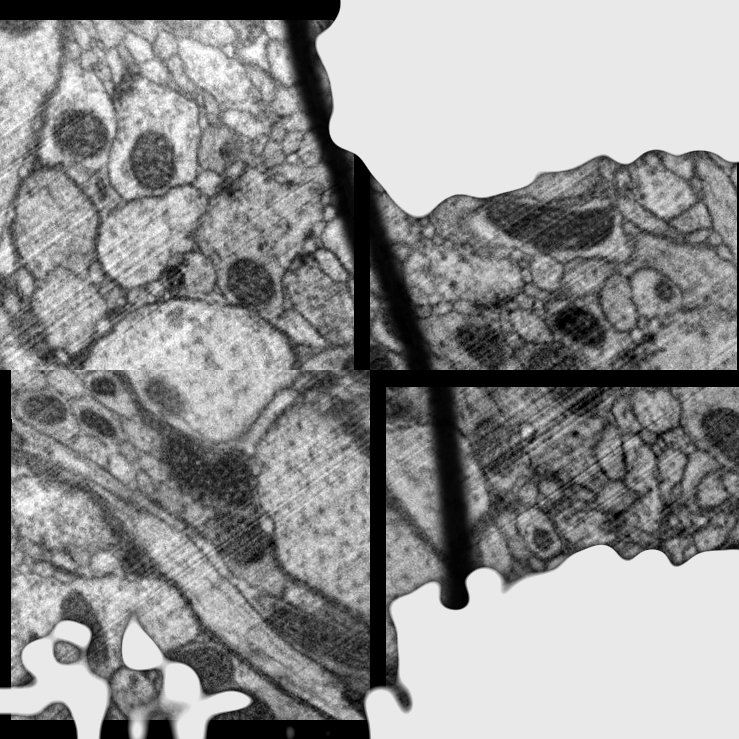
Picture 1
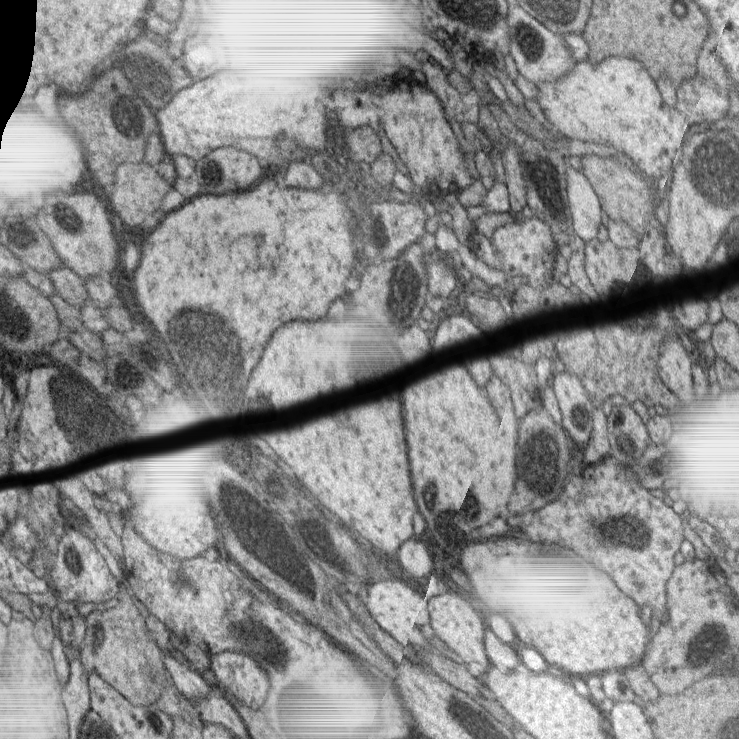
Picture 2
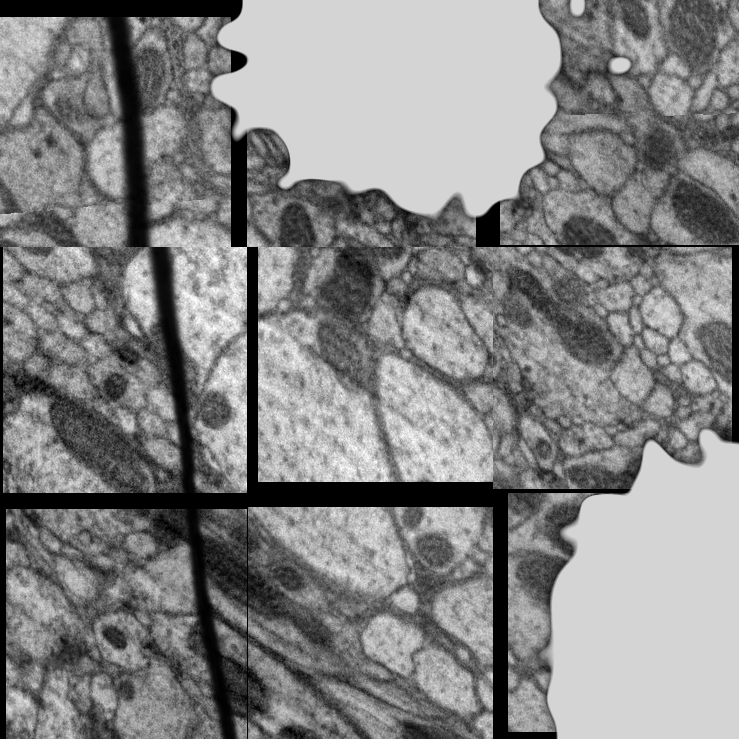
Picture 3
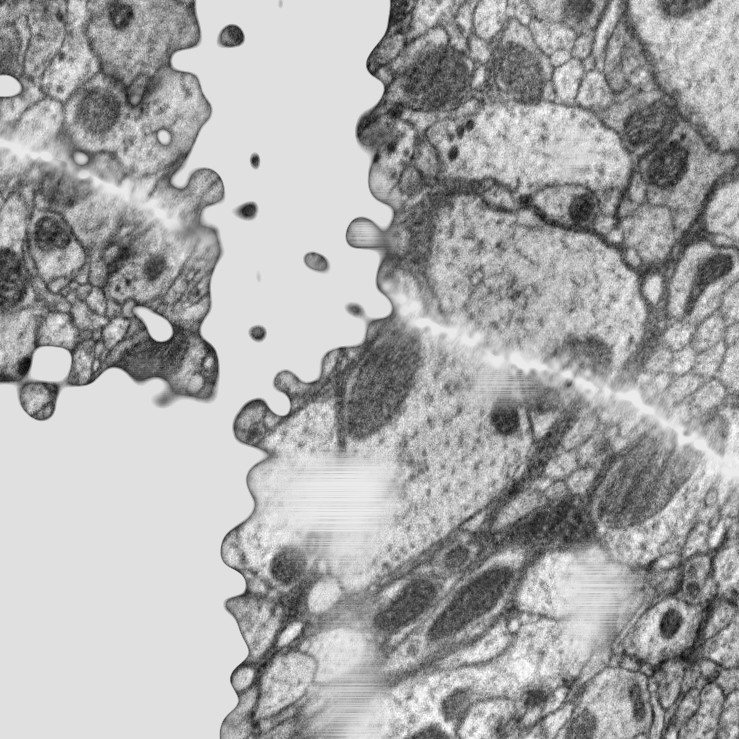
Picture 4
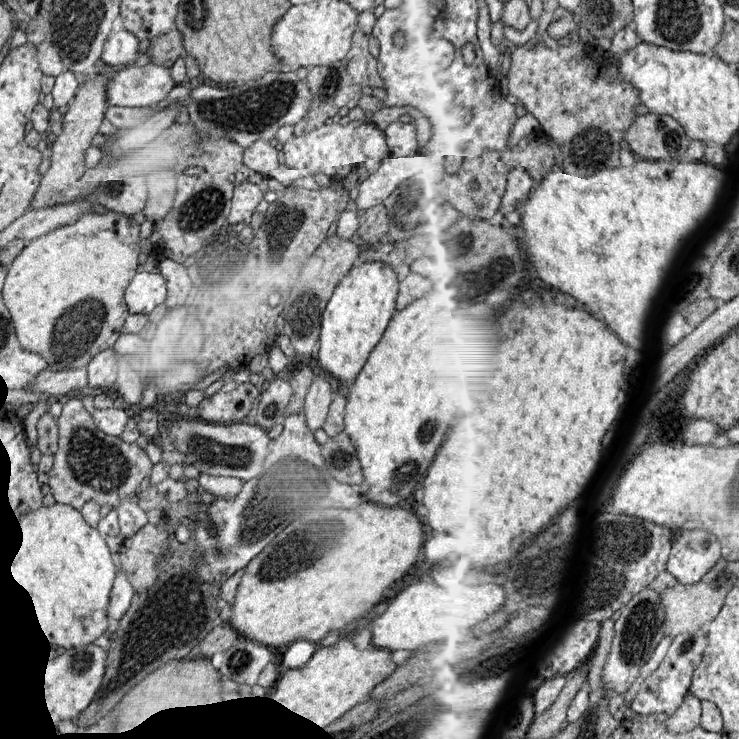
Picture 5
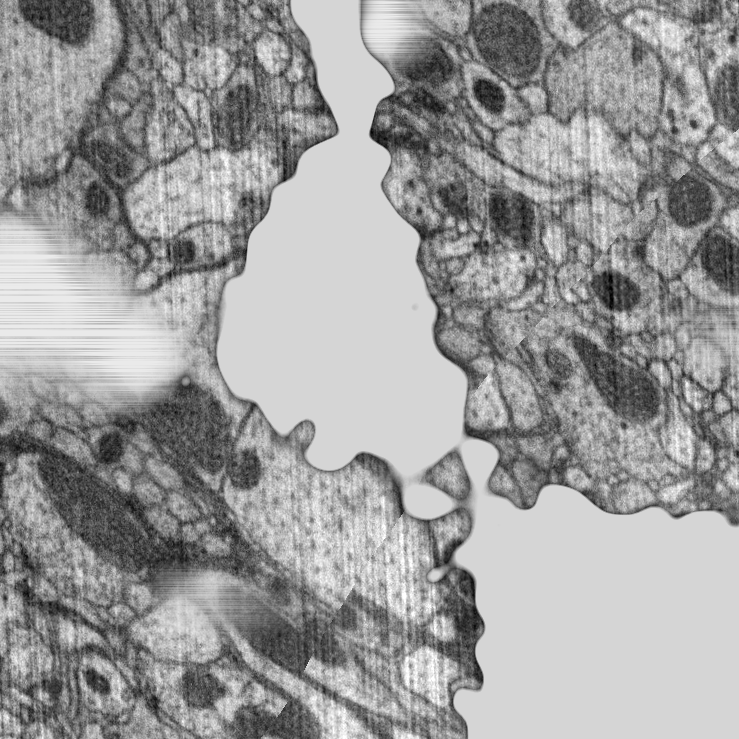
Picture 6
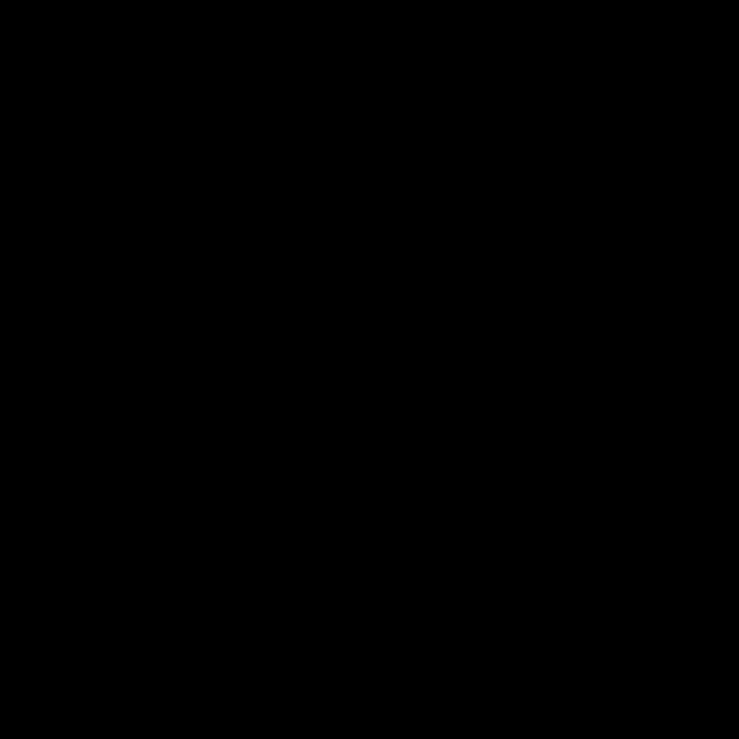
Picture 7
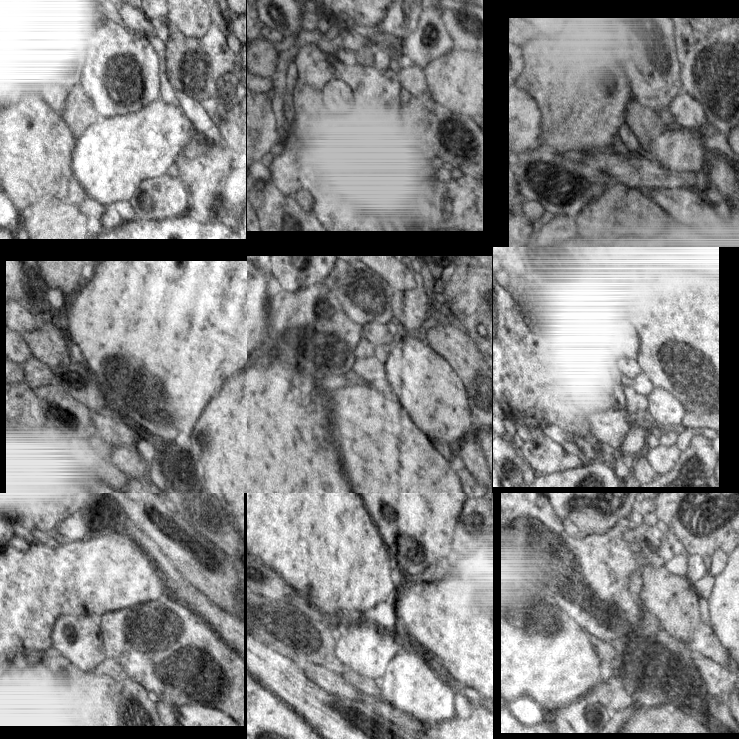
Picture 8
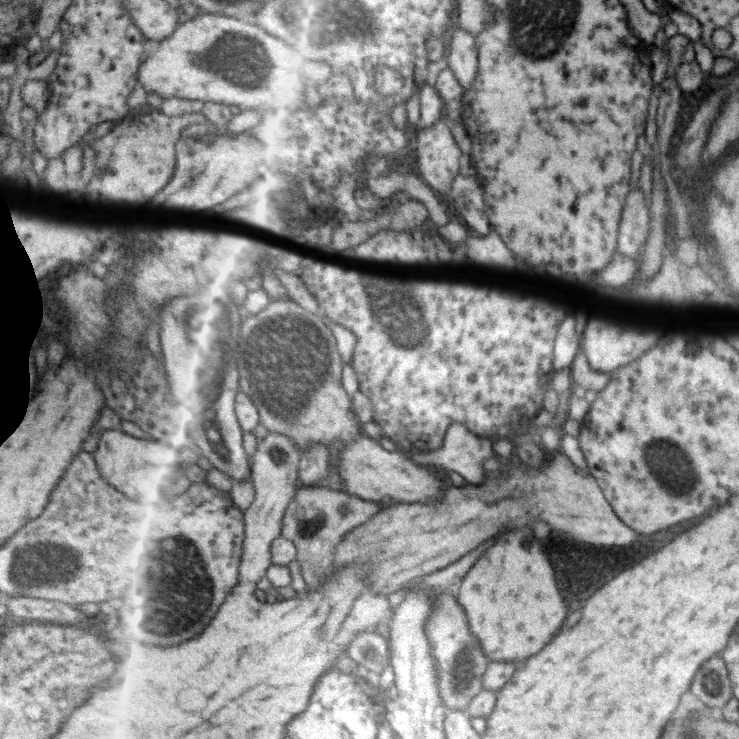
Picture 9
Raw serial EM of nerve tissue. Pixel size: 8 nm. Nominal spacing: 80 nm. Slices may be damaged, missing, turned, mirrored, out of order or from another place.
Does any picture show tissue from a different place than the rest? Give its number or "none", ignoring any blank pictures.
9

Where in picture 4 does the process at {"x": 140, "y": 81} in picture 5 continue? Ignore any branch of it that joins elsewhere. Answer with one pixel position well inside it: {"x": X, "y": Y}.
{"x": 41, "y": 122}

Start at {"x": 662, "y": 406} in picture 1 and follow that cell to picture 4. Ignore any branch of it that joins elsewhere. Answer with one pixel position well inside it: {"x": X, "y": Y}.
{"x": 57, "y": 336}

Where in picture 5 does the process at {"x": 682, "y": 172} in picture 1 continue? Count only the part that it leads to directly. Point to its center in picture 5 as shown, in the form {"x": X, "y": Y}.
{"x": 120, "y": 51}

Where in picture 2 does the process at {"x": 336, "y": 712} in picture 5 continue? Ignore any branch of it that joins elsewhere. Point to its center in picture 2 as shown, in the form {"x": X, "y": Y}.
{"x": 546, "y": 706}

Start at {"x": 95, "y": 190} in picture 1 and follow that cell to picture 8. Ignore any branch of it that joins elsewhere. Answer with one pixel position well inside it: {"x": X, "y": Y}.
{"x": 80, "y": 113}

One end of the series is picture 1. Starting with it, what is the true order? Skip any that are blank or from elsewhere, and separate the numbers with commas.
1, 5, 8, 3, 6, 2, 4

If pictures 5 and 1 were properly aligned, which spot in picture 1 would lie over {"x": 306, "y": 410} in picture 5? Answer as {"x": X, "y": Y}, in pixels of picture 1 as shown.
{"x": 504, "y": 546}

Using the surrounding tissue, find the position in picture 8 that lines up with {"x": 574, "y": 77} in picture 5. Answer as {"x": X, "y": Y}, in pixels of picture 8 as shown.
{"x": 220, "y": 137}

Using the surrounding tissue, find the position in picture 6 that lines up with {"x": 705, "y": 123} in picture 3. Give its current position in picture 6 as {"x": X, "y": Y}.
{"x": 733, "y": 176}

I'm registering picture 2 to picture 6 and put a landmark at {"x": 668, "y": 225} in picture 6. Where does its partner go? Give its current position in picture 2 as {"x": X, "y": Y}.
{"x": 688, "y": 197}

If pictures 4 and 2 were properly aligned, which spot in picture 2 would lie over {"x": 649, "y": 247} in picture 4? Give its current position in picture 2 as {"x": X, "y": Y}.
{"x": 145, "y": 207}

